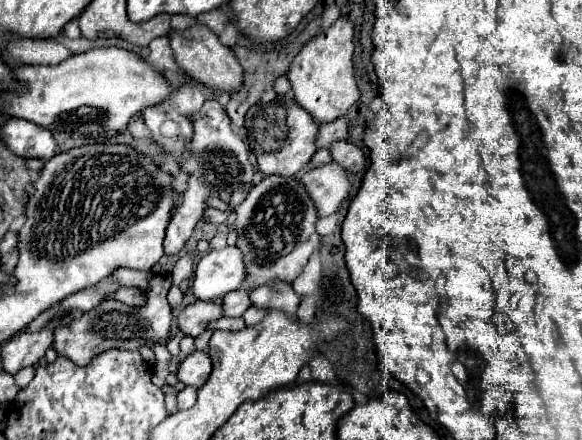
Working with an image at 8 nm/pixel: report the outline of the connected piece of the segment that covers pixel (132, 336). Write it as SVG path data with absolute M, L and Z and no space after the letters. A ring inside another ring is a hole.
M154 275L146 291L146 305L130 307L120 301L102 301L92 311L82 313L70 327L60 327L54 333L54 349L58 355L68 357L76 365L86 365L90 359L108 349L142 349L154 343L166 343L172 329L172 309L166 293L172 285L170 275Z

